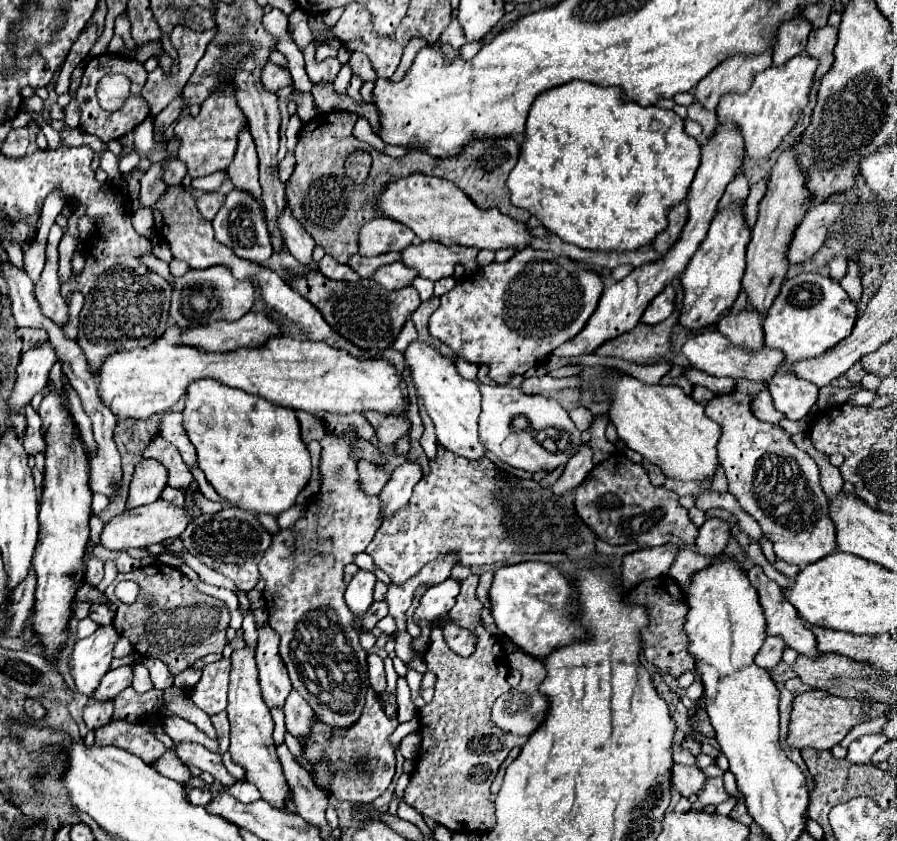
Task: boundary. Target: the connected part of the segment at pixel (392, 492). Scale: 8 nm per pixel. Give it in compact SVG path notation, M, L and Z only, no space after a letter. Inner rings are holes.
M405 460L401 466L397 466L391 474L391 480L385 484L385 488L379 494L379 498L385 506L383 516L389 516L389 514L397 512L397 508L405 506L411 498L413 486L421 478L423 478L423 472L421 472L421 466L417 462Z

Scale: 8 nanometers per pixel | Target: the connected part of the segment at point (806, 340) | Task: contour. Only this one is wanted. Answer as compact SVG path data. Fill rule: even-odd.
M799 274L781 286L779 296L763 320L765 346L785 352L785 362L819 356L847 338L855 320L857 308L841 284L823 274Z

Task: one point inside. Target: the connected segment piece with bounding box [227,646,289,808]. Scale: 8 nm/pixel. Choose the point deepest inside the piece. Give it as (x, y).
(252, 746)

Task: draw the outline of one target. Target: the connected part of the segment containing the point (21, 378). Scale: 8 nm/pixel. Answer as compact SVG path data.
M49 342L39 344L33 350L27 350L21 356L21 362L17 366L17 378L13 386L13 394L9 396L9 412L25 412L25 406L31 402L31 398L45 388L49 370L57 362L53 346Z

